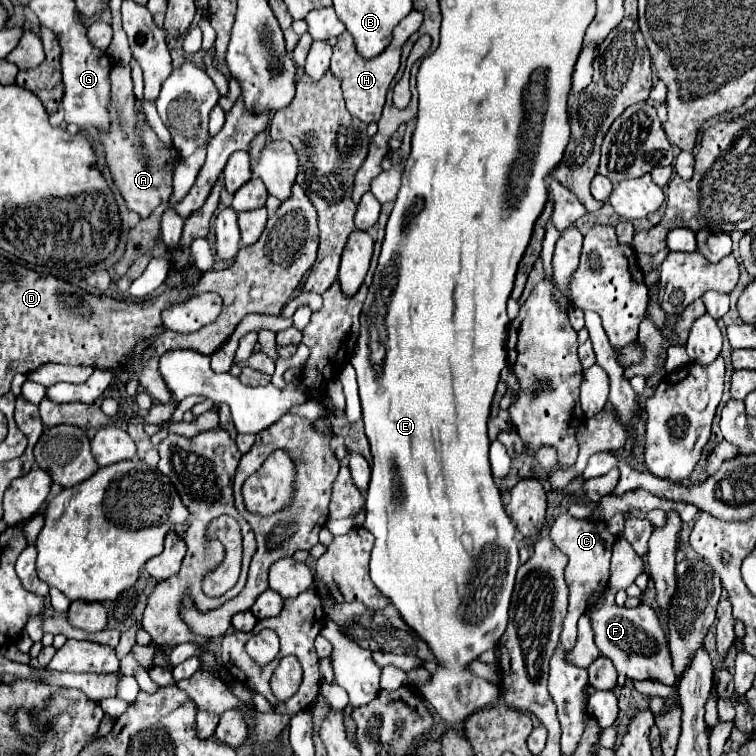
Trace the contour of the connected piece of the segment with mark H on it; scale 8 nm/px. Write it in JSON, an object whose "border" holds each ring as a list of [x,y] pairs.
{"border":[[[411,11],[397,27],[395,27],[395,39],[391,41],[391,47],[387,51],[383,51],[381,57],[375,59],[363,59],[357,55],[355,51],[355,43],[353,37],[343,31],[339,35],[339,43],[333,47],[333,59],[331,59],[331,73],[335,77],[341,79],[341,87],[343,87],[343,97],[347,103],[347,109],[351,111],[351,115],[360,119],[365,123],[372,121],[378,122],[383,107],[386,102],[387,89],[399,69],[399,59],[401,59],[401,47],[403,43],[409,39],[411,33],[415,33],[423,23],[423,15],[419,11]]]}

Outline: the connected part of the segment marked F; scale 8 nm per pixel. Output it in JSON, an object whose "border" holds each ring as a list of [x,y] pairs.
{"border":[[[611,589],[611,595],[603,601],[603,607],[595,613],[589,615],[595,631],[595,643],[607,659],[613,661],[617,673],[625,675],[627,679],[641,681],[641,679],[657,679],[665,685],[677,685],[677,675],[671,667],[671,655],[669,647],[665,643],[665,633],[661,629],[659,617],[651,607],[617,607],[613,603],[615,591]]]}

